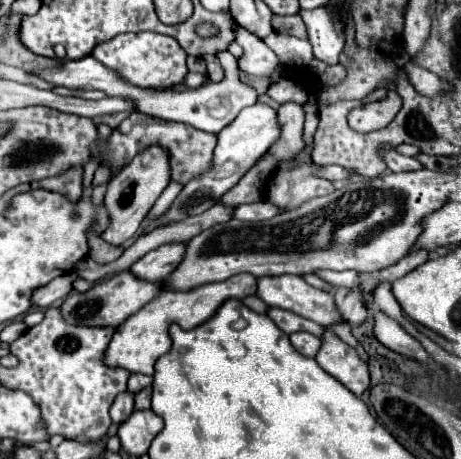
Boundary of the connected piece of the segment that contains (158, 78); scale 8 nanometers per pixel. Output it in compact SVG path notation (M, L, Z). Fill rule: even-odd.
M123 33L105 41L93 49L93 57L99 59L109 69L119 71L123 77L131 79L133 85L141 87L175 87L185 83L187 75L187 55L181 45L161 33Z

